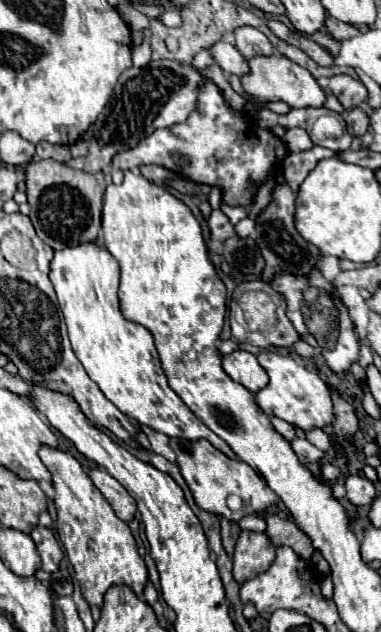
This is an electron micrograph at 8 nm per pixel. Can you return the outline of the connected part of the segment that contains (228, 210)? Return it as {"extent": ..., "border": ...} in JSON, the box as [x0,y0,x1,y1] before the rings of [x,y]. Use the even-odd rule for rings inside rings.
{"extent":[220,204,250,224],"border":[[[220,204],[220,210],[230,218],[232,224],[236,224],[238,220],[246,218],[250,214],[250,206],[228,206],[228,204]]]}

